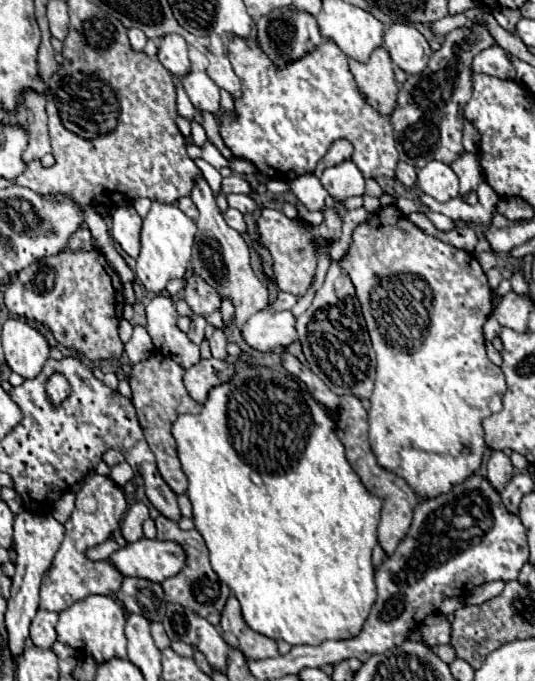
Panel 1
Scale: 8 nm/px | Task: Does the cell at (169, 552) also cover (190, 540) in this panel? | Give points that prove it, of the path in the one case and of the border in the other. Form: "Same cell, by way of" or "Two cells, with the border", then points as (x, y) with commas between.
Two cells, with the border (155, 539), (157, 541), (162, 542), (172, 541), (181, 545), (181, 547), (183, 547), (183, 551), (186, 551), (186, 561), (185, 566), (183, 567)

